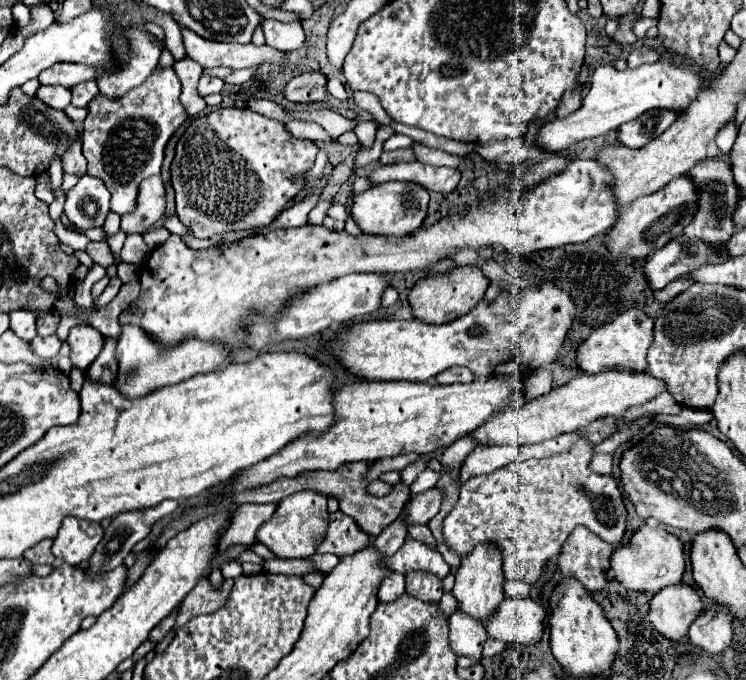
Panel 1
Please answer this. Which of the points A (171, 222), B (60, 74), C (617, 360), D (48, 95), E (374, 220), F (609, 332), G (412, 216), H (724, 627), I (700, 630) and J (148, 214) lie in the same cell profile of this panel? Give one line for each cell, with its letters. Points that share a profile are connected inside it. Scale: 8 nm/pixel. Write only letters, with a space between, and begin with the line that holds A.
A
B
C F
D
E G
H I
J

